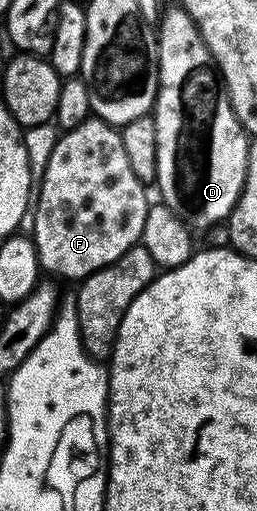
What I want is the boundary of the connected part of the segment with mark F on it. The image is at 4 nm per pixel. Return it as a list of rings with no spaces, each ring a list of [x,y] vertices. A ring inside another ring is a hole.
[[[91,119],[80,123],[80,127],[65,130],[61,134],[62,138],[55,143],[50,149],[50,158],[46,161],[46,170],[42,173],[42,182],[36,185],[36,200],[32,205],[32,217],[34,213],[34,233],[32,232],[32,240],[34,246],[38,248],[38,263],[43,270],[46,269],[55,278],[67,277],[73,283],[81,282],[83,277],[92,275],[96,271],[100,271],[100,267],[108,267],[108,263],[116,263],[116,259],[120,259],[120,255],[124,255],[124,251],[128,251],[133,245],[139,244],[142,240],[142,232],[144,231],[144,219],[148,215],[152,204],[151,198],[146,198],[147,186],[136,175],[136,171],[132,171],[132,163],[128,160],[128,154],[124,152],[124,143],[122,142],[122,134],[113,125],[109,125],[106,121]]]

